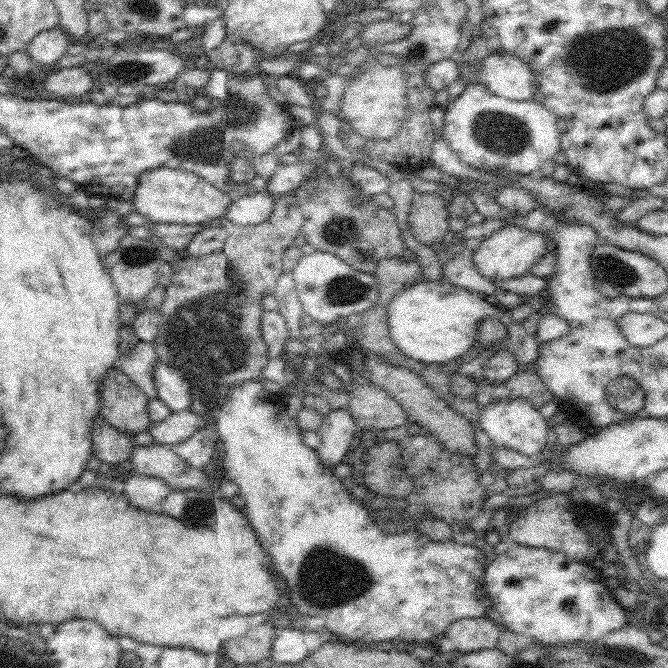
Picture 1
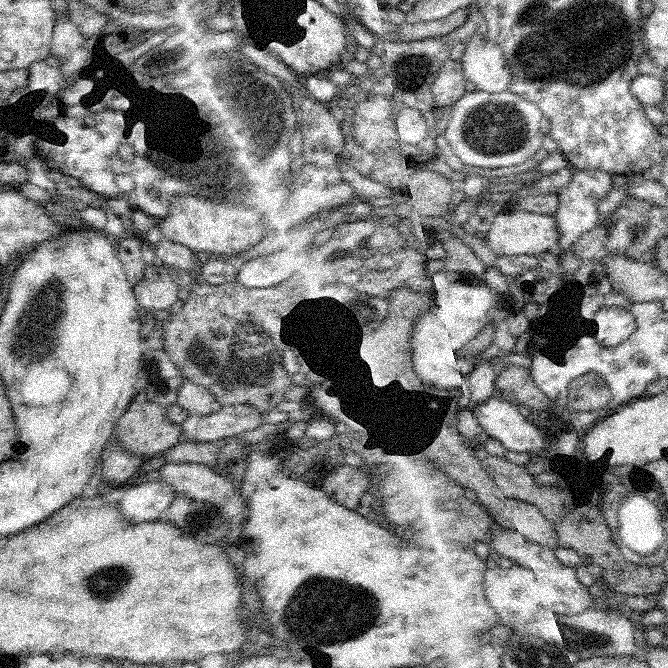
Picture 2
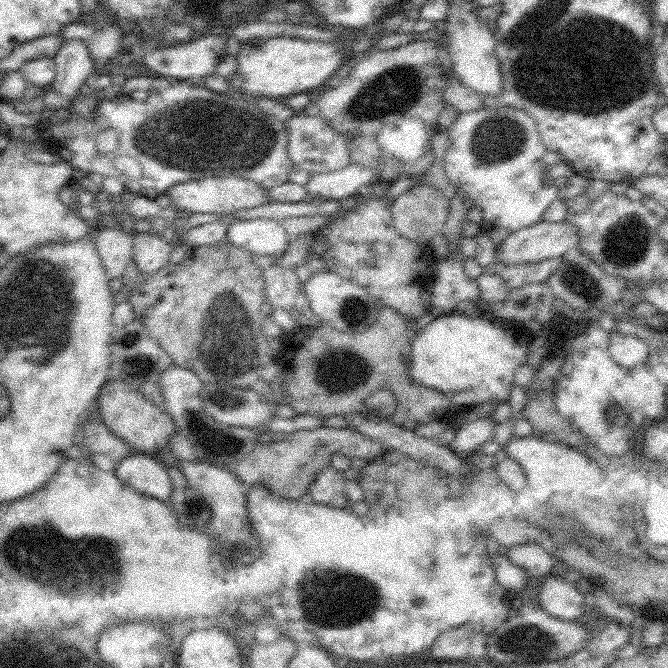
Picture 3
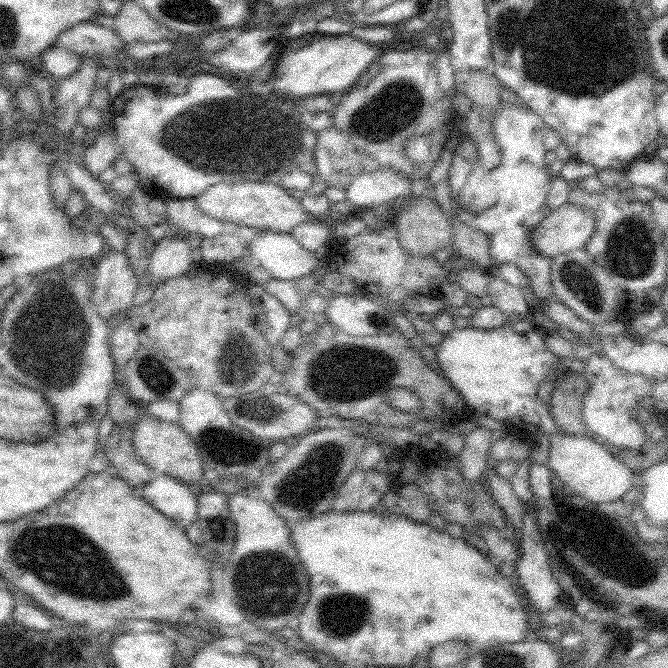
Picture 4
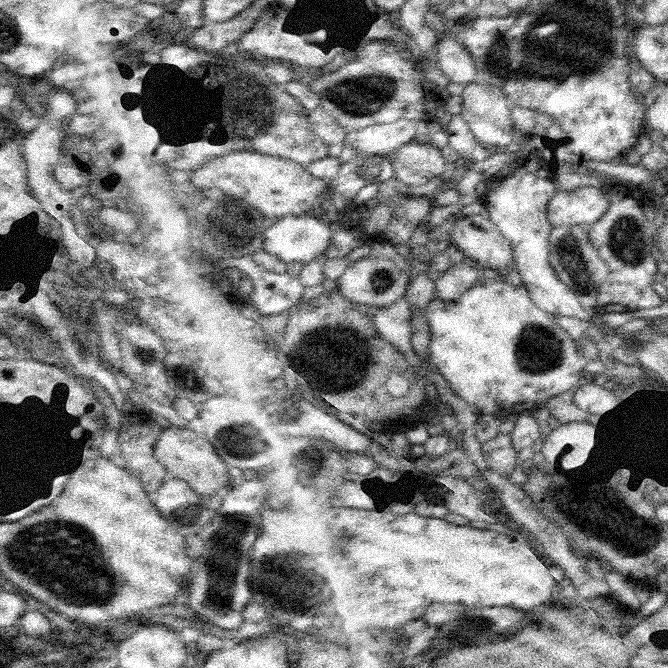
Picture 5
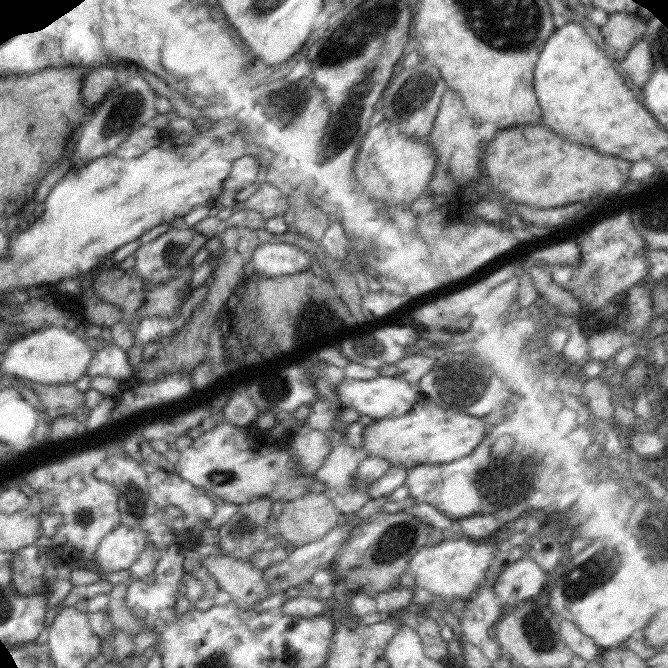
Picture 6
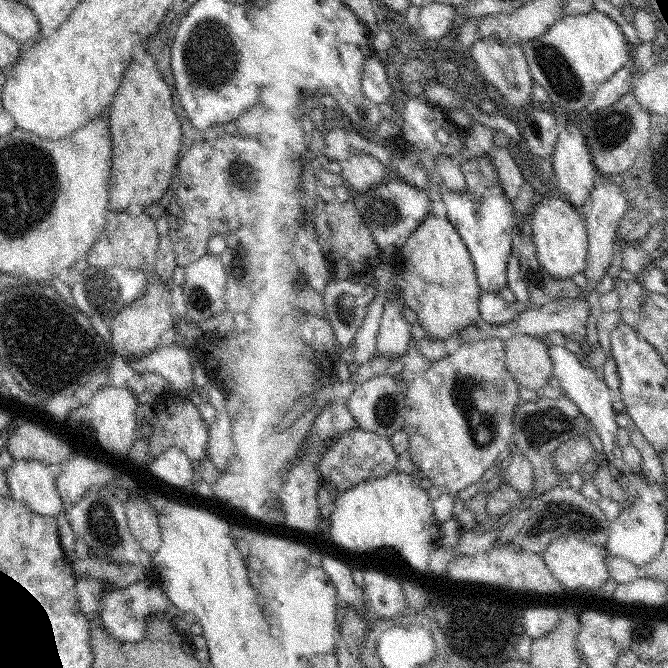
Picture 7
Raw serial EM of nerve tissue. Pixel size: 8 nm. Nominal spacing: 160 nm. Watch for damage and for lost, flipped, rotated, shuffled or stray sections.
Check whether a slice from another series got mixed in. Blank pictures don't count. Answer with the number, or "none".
none

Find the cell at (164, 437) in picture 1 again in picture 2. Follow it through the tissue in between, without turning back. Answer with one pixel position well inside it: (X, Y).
(228, 421)

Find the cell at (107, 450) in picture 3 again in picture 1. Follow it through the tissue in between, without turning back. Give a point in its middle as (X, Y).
(111, 446)

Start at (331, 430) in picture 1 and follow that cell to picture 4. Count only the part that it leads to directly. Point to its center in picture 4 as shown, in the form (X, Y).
(354, 495)

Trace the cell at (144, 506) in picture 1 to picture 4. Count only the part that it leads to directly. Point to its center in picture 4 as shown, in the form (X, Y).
(175, 501)

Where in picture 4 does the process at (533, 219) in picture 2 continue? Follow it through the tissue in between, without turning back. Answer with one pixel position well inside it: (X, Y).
(563, 230)

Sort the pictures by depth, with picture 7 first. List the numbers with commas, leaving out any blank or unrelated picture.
7, 6, 5, 4, 3, 2, 1

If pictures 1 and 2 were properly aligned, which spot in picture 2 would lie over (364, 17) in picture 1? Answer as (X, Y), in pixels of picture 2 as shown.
(377, 48)

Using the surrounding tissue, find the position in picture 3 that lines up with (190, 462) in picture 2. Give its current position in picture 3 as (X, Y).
(169, 446)

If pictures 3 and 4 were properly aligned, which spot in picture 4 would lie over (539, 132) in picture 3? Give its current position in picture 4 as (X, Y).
(537, 117)

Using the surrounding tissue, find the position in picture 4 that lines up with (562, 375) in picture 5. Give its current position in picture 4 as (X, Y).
(579, 392)

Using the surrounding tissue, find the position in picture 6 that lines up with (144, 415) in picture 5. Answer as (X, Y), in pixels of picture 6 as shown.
(470, 207)

